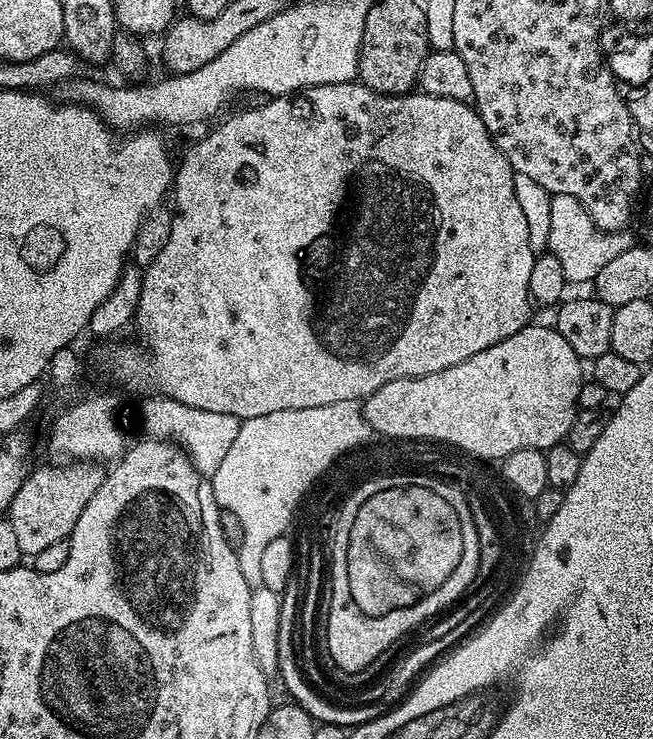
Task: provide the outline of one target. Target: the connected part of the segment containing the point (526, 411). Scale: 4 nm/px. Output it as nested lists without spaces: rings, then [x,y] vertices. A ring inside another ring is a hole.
[[[529,322],[525,328],[518,330],[518,334],[510,334],[510,338],[502,338],[490,350],[482,350],[482,354],[474,354],[466,362],[458,362],[458,366],[450,366],[446,370],[438,370],[434,374],[425,376],[411,376],[410,378],[398,378],[394,382],[386,382],[386,386],[378,386],[374,394],[370,394],[368,399],[363,401],[362,408],[366,413],[368,425],[373,433],[381,432],[384,438],[391,438],[393,441],[431,441],[439,442],[445,446],[459,449],[461,453],[469,457],[477,457],[485,462],[499,462],[504,457],[514,454],[514,450],[547,450],[555,444],[565,443],[568,439],[568,431],[574,422],[578,405],[580,403],[580,387],[586,379],[586,368],[578,354],[566,343],[566,338],[556,332],[555,327],[544,324]]]

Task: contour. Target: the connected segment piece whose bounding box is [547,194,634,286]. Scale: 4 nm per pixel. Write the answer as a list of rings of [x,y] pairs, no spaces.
[[[570,194],[552,196],[550,202],[550,234],[547,251],[558,258],[562,266],[562,274],[566,274],[569,285],[584,284],[595,281],[598,270],[607,266],[613,258],[618,258],[622,250],[630,250],[634,246],[631,231],[604,232],[590,218],[590,214],[578,202],[578,198],[570,198]]]

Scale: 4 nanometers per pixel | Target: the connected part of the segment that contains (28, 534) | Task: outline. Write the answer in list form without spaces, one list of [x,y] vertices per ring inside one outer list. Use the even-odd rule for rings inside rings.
[[[64,462],[56,467],[60,468],[35,467],[29,471],[22,482],[22,490],[14,494],[14,502],[6,513],[18,537],[18,550],[28,558],[53,542],[62,542],[71,536],[82,510],[86,510],[86,502],[94,498],[106,475],[105,469],[96,462]]]

